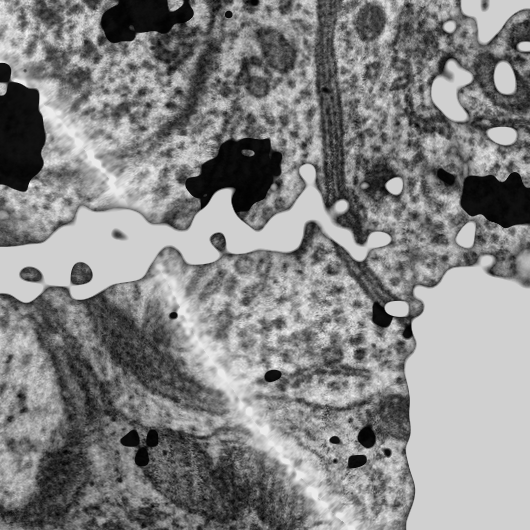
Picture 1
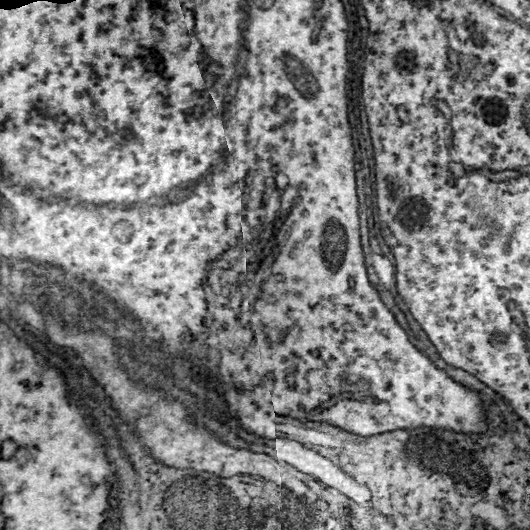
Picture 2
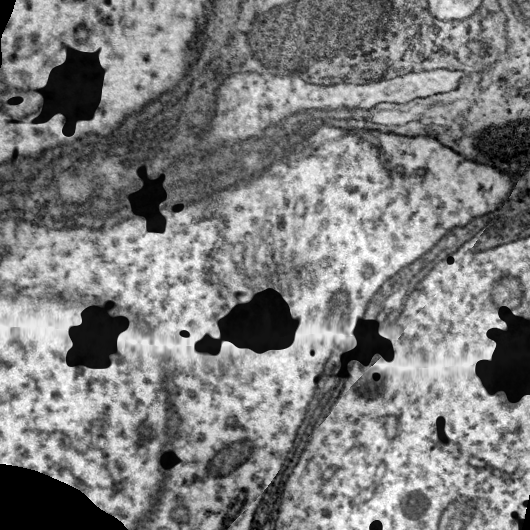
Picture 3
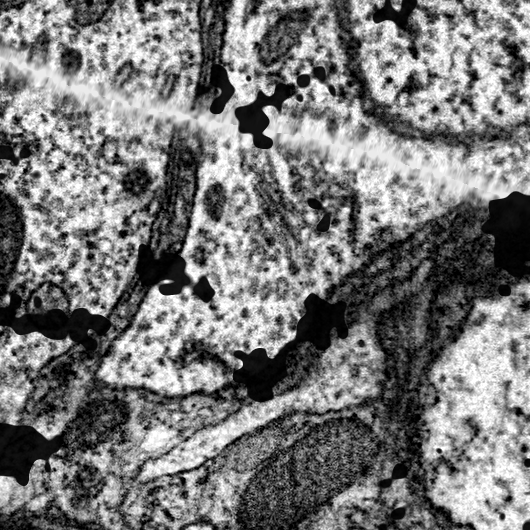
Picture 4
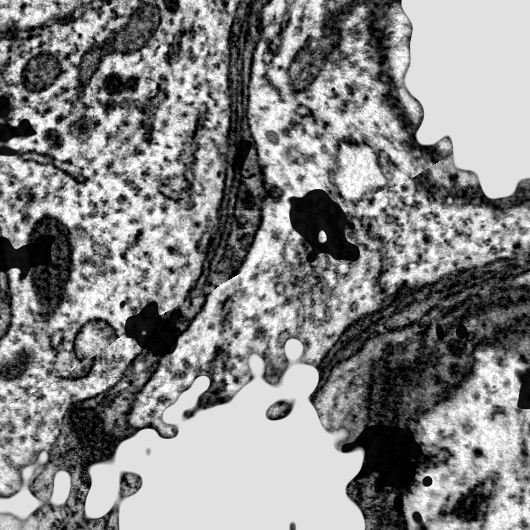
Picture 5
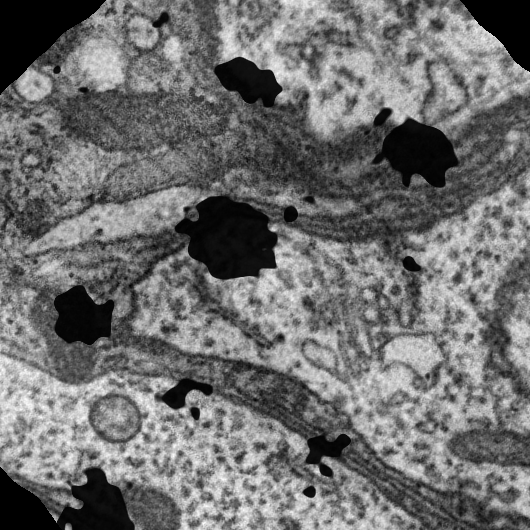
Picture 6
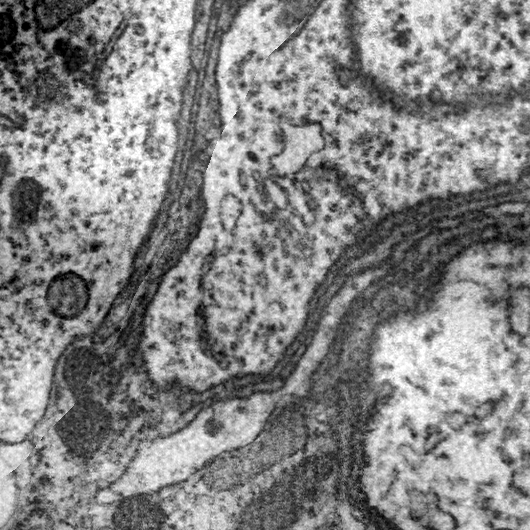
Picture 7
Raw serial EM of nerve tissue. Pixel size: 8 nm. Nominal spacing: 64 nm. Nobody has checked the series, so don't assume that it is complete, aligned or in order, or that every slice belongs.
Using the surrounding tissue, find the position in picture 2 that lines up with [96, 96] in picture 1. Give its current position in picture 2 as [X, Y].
[140, 149]

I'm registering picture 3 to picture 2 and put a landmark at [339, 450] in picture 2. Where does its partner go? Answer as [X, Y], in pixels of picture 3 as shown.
[410, 111]

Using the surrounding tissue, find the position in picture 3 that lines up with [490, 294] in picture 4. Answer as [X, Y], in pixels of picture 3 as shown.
[101, 146]

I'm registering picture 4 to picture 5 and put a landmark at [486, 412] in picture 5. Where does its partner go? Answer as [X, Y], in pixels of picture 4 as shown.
[471, 349]

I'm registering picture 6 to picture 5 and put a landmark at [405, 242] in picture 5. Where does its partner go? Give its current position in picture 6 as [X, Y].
[431, 268]

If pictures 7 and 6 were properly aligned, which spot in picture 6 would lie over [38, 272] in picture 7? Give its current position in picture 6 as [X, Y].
[113, 455]

